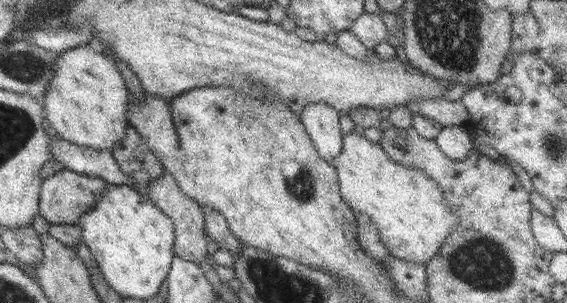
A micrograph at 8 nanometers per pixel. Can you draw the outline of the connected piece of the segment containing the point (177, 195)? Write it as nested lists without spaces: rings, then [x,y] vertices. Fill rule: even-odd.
[[[164,172],[160,177],[154,178],[149,183],[148,195],[156,207],[159,207],[173,221],[174,235],[172,249],[176,256],[187,259],[190,262],[212,264],[209,260],[206,241],[207,230],[205,229],[204,213],[201,205],[191,197],[188,197],[172,174]],[[204,260],[204,261],[203,261]]]

